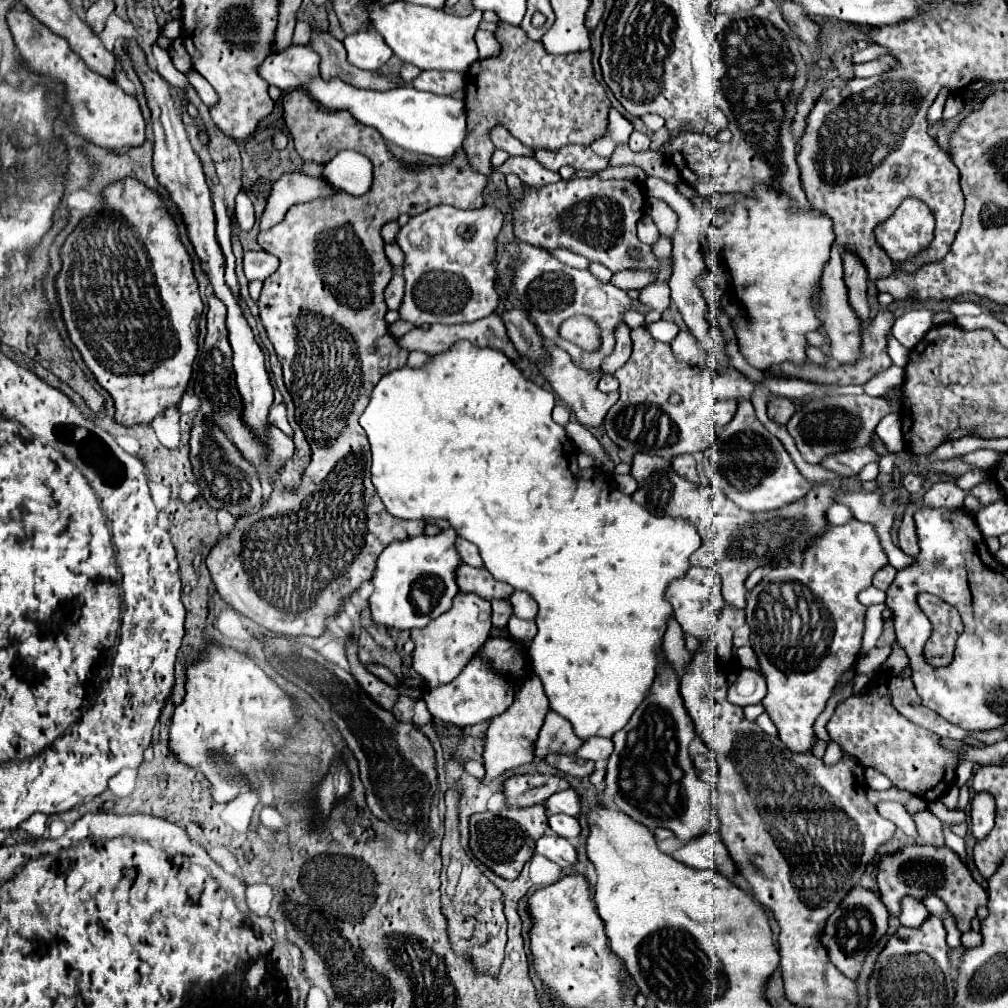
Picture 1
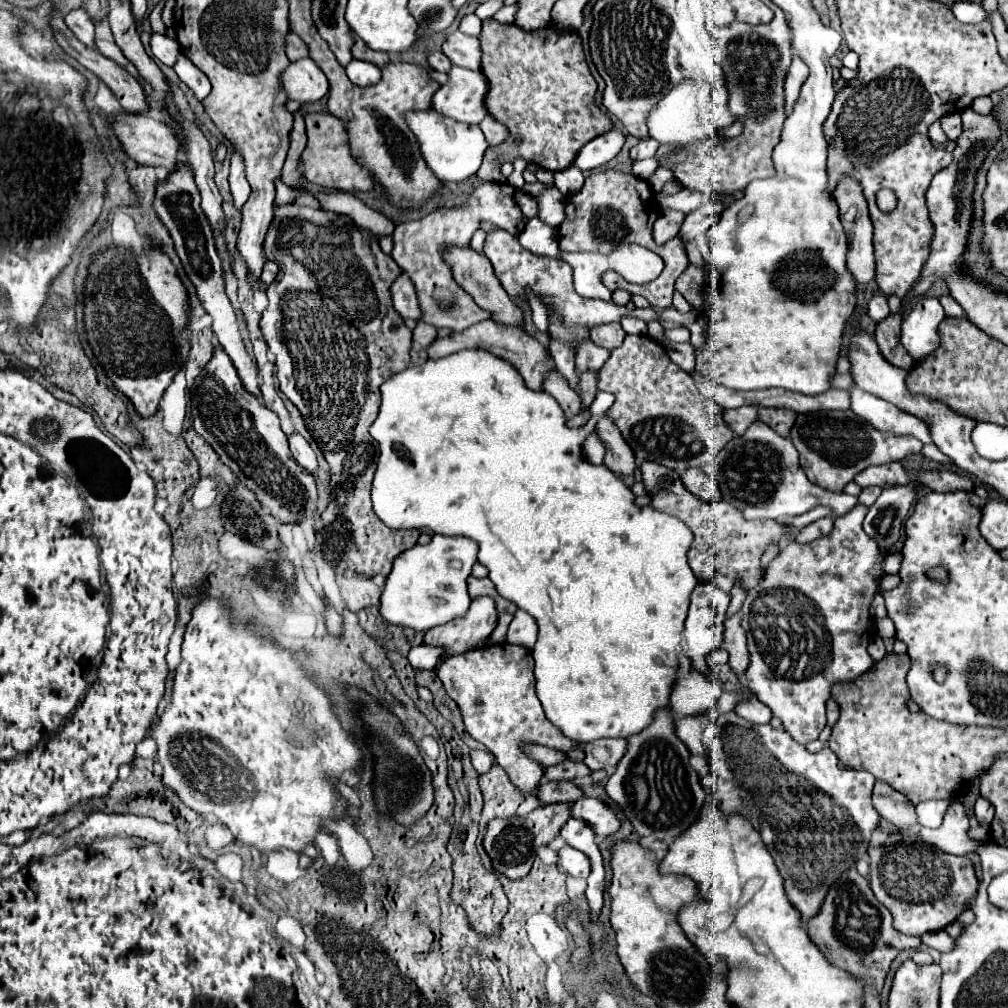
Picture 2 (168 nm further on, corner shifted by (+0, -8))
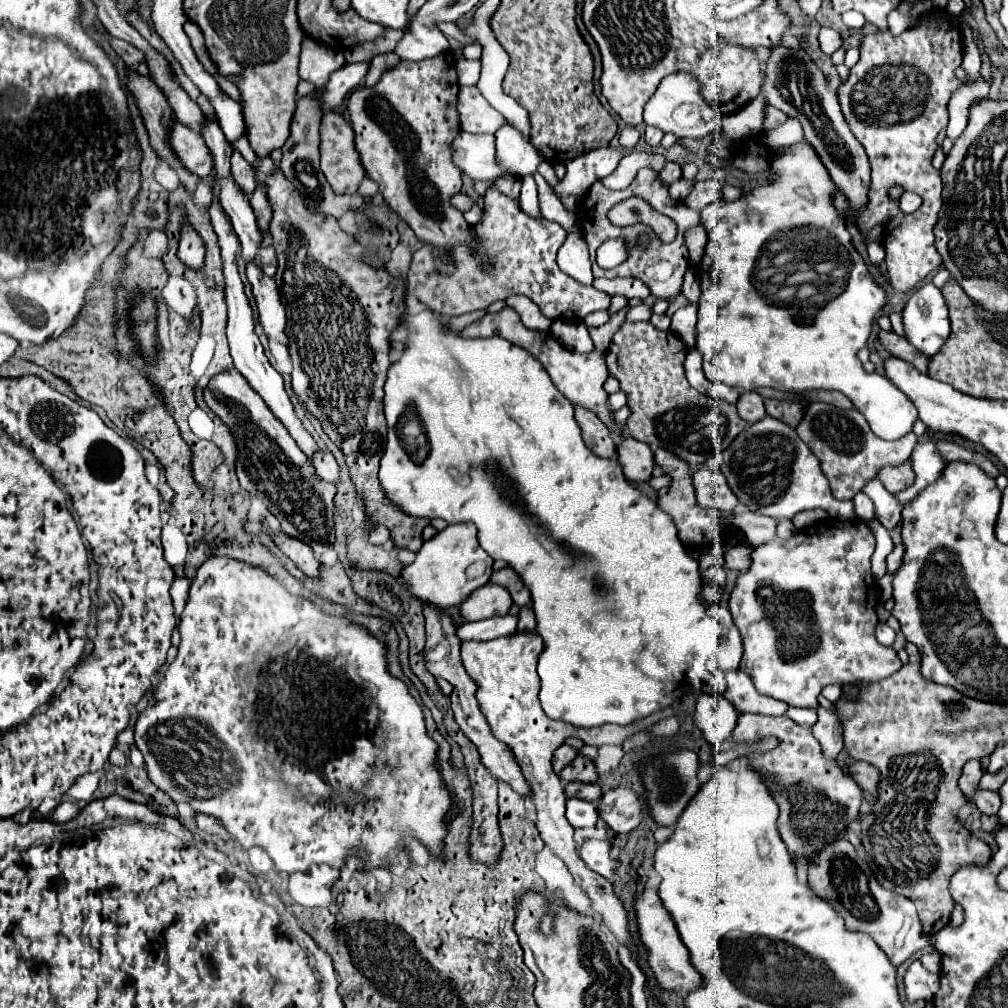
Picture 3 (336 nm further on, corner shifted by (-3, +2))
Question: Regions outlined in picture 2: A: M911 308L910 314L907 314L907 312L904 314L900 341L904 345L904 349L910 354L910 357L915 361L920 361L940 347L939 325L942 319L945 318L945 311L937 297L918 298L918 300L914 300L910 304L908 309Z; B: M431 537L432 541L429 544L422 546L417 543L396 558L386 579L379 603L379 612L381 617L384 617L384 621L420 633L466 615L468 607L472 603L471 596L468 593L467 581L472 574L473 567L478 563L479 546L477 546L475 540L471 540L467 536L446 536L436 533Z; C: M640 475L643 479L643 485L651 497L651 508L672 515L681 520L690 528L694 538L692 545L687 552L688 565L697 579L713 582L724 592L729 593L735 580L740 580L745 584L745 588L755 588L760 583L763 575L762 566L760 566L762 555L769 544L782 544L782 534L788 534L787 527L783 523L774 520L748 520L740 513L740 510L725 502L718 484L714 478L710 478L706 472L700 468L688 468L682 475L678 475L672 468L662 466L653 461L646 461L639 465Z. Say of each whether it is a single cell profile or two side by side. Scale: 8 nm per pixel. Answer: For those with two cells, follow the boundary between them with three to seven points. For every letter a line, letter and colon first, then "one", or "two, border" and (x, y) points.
A: one
B: one
C: two, border (681, 475), (680, 478), (683, 485), (699, 499), (708, 503), (722, 500)

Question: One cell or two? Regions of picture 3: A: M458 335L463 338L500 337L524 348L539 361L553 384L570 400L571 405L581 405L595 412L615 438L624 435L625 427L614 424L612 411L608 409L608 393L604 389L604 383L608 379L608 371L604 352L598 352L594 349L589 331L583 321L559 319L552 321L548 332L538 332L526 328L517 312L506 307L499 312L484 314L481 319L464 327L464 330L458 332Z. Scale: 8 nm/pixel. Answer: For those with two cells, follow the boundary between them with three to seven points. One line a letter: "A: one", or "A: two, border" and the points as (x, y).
A: two, border (547, 332), (571, 350), (588, 352), (594, 349)

